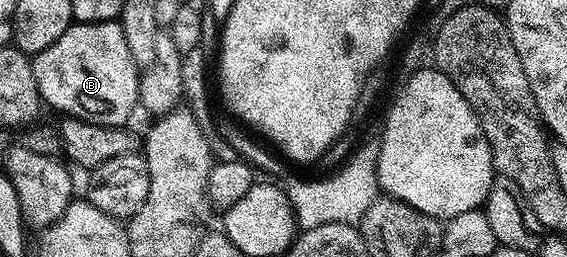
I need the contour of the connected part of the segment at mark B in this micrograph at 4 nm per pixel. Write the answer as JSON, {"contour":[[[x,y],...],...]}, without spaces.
{"contour":[[[107,20],[106,22],[98,22],[97,24],[73,24],[66,30],[66,34],[62,34],[62,38],[58,38],[58,42],[54,42],[54,46],[46,46],[46,50],[42,50],[37,56],[31,57],[32,69],[34,70],[34,82],[40,91],[40,99],[45,105],[48,104],[58,111],[64,112],[65,117],[75,118],[77,120],[86,120],[89,124],[105,124],[106,126],[114,126],[115,128],[127,125],[129,122],[128,115],[132,111],[137,111],[138,101],[140,98],[140,72],[136,67],[136,63],[130,58],[130,48],[126,46],[126,34],[122,34],[122,26],[116,20]]]}

